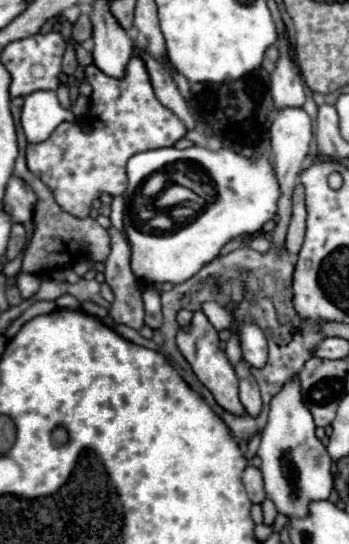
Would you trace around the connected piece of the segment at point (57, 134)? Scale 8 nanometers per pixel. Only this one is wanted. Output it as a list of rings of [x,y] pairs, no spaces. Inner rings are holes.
[[[132,56],[122,78],[110,78],[98,66],[84,68],[86,80],[92,86],[90,106],[86,116],[78,122],[62,122],[48,140],[28,144],[28,168],[42,178],[54,192],[56,202],[74,218],[88,218],[92,202],[102,194],[122,196],[128,186],[126,162],[146,150],[172,146],[186,136],[186,126],[166,110],[154,96],[146,66],[140,56]],[[82,124],[90,130],[84,132]]]

